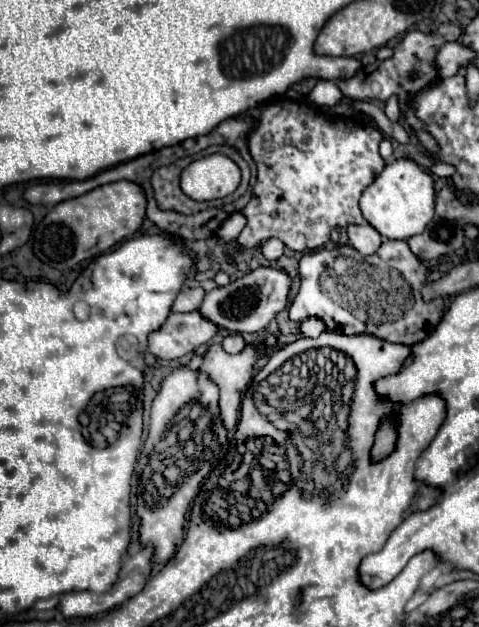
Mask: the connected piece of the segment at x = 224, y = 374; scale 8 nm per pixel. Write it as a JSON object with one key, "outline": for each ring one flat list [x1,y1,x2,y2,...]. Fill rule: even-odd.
{"outline":[[211,344,209,350,205,352,203,364,201,364,201,372,207,372,221,388,221,398,219,398,219,406,221,406,221,416,225,422,225,428,229,432,229,436,235,432,237,420,239,420,239,410,241,410,241,400,249,388,249,382,253,378,253,366,259,360,259,356,263,356,263,350,257,344,247,344,239,354,227,354,221,344]]}

